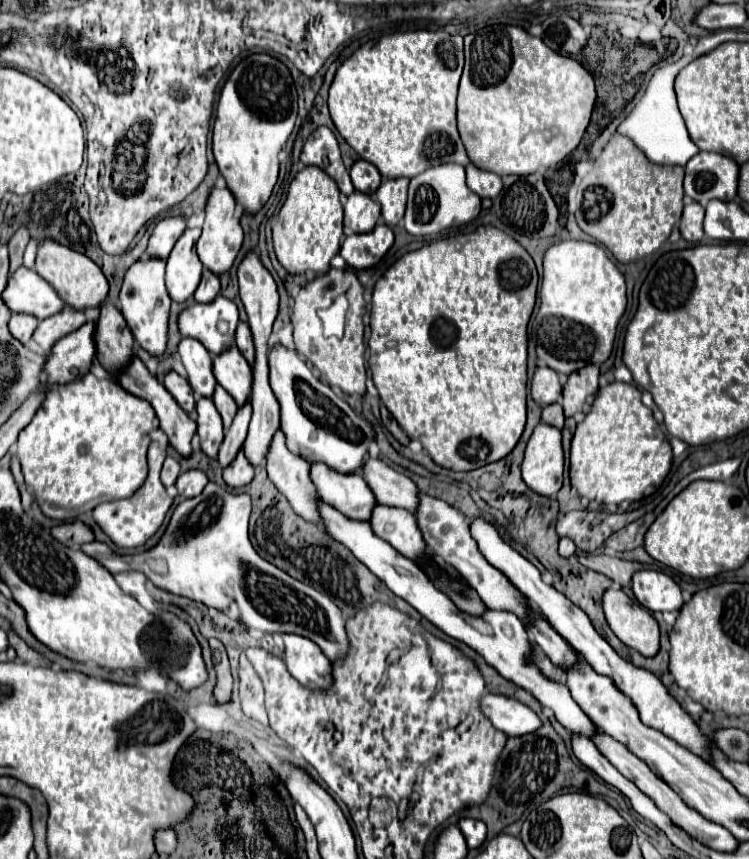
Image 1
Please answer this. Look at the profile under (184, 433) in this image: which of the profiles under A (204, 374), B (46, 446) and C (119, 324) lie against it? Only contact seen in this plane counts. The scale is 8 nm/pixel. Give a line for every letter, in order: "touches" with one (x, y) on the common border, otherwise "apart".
A: apart
B: touches (137, 397)
C: touches (125, 367)

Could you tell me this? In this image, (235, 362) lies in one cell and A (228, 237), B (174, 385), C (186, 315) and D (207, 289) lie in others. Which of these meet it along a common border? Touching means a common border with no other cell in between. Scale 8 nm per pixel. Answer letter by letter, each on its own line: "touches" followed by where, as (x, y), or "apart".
A: apart
B: apart
C: touches (223, 350)
D: apart

